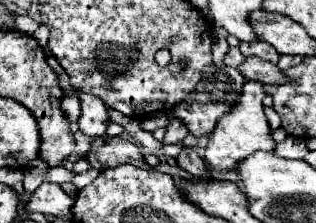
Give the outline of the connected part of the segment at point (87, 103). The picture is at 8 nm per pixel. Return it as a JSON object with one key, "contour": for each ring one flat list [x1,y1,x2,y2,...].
{"contour":[[76,94,80,98,82,104,82,114,78,120,80,130,88,136,88,138,98,138,106,134,110,116,108,116,108,108,104,106,102,100,96,100,96,96,92,94]]}

